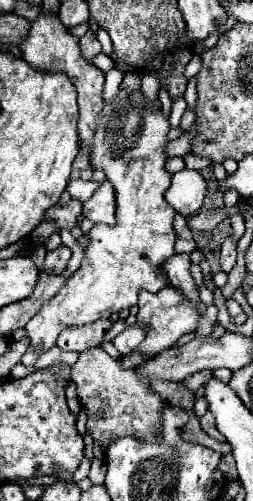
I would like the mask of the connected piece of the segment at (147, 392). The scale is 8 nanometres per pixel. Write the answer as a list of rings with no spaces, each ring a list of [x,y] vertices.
[[[90,348],[82,352],[78,362],[72,366],[72,382],[76,384],[78,400],[88,414],[86,428],[90,430],[94,442],[110,446],[120,436],[154,440],[164,400],[156,396],[146,382],[138,380],[134,370],[124,370],[120,362],[110,358],[102,348]]]

